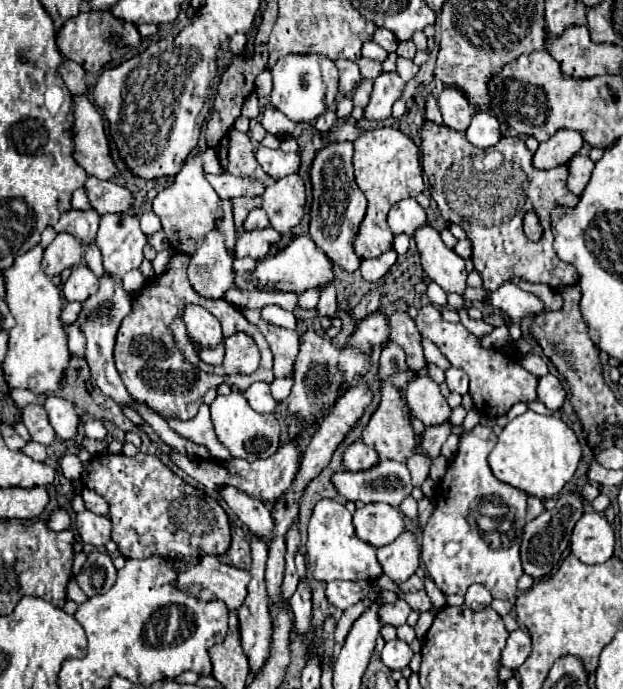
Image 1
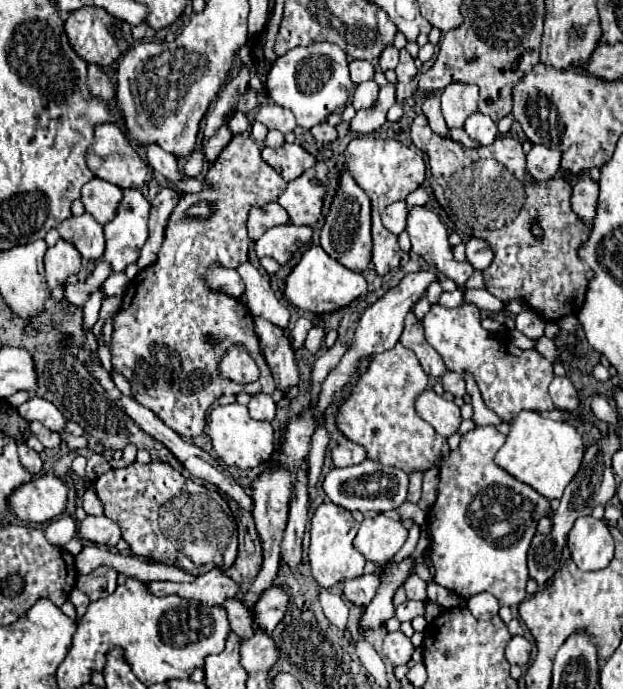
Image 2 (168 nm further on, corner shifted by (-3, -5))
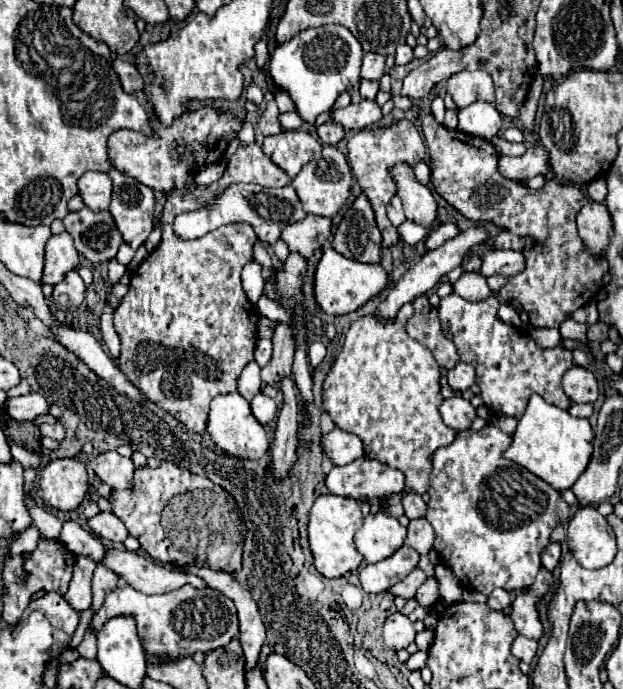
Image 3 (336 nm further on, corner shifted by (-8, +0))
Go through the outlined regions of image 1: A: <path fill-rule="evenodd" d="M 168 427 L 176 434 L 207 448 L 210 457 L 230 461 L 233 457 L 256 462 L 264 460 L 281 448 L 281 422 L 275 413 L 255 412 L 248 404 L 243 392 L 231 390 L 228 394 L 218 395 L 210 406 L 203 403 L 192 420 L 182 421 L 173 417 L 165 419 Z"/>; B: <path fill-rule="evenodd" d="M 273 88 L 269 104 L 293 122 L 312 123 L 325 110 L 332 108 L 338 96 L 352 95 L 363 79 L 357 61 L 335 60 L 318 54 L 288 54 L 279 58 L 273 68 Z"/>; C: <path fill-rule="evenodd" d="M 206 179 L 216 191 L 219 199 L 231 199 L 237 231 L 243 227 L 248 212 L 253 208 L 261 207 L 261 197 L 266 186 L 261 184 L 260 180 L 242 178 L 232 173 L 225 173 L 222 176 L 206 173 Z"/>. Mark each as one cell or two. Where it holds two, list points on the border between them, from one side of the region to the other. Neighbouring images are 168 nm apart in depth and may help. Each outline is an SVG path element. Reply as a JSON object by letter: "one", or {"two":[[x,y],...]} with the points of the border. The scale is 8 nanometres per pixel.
{"A":{"two":[[209,406],[208,410],[215,436],[233,456]]},"B":{"two":[[335,61],[334,65],[338,72],[337,90],[339,95]]},"C":{"two":[[260,197],[237,196],[231,199]]}}

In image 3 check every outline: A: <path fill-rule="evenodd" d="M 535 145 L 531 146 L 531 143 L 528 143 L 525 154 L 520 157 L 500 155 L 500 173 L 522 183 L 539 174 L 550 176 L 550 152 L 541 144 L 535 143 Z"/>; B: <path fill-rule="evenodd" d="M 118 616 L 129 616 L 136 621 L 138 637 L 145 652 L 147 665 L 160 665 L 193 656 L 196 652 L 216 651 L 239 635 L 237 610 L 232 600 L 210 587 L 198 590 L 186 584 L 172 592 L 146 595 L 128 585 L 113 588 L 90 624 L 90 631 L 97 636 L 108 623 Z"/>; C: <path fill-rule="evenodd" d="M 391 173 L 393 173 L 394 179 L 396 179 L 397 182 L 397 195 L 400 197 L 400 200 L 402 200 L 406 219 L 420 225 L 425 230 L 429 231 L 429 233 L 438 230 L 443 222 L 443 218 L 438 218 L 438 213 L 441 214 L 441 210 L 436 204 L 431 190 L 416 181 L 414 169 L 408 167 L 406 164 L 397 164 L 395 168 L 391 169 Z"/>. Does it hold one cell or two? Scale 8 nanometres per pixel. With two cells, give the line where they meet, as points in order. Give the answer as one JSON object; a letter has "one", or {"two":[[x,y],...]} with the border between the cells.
{"A":"one","B":"one","C":"one"}

